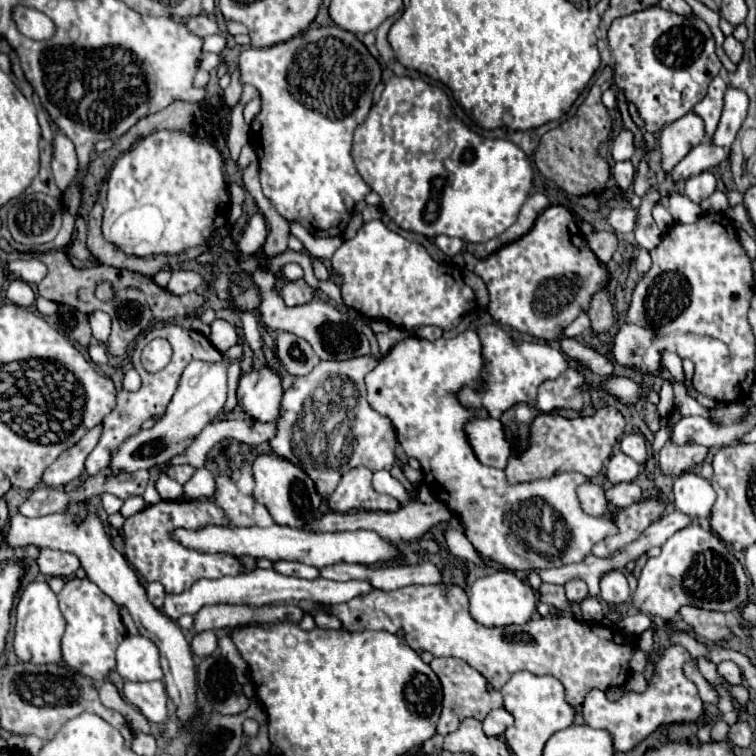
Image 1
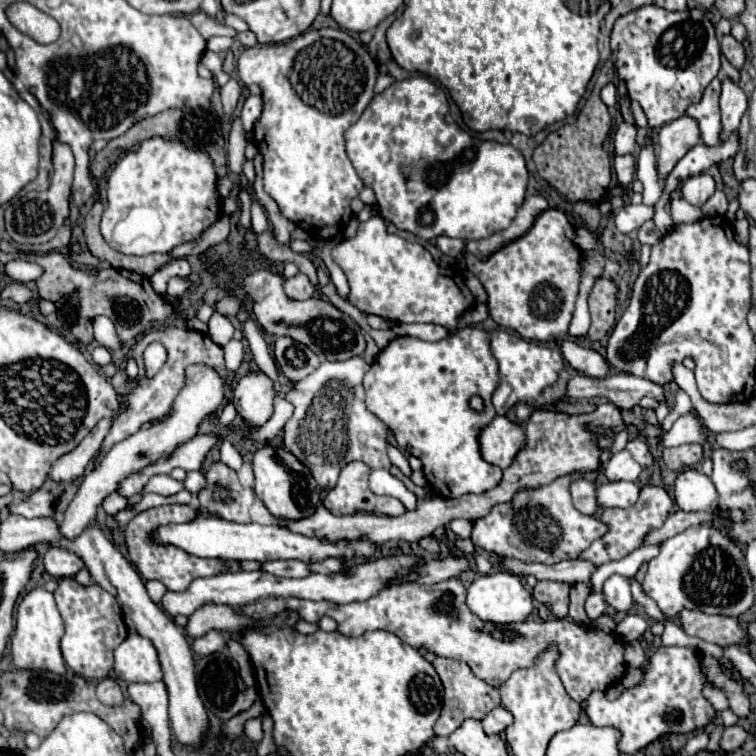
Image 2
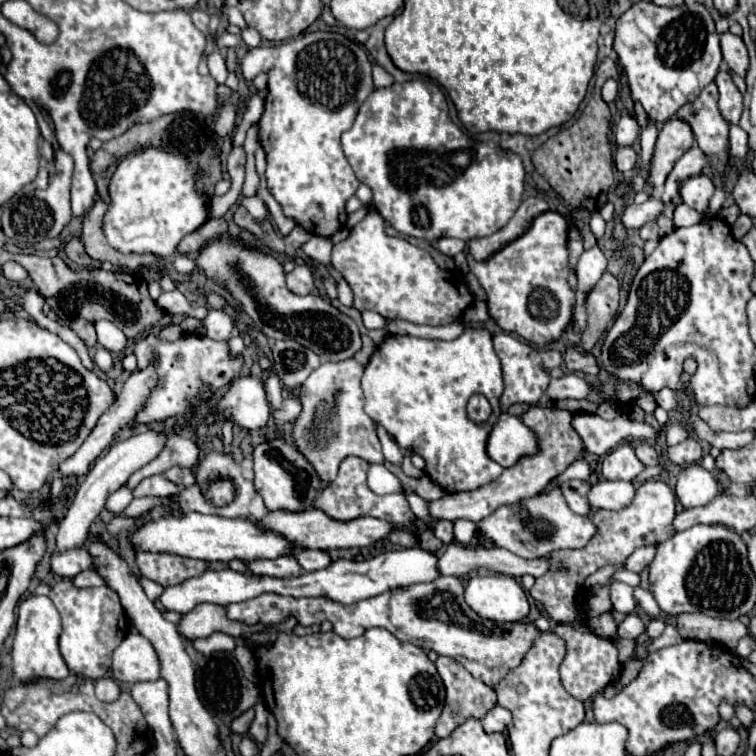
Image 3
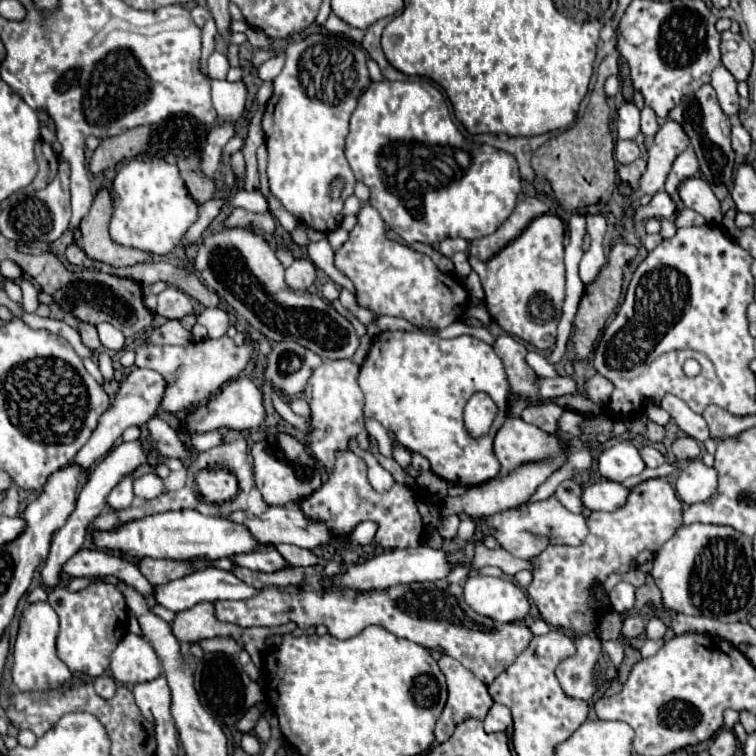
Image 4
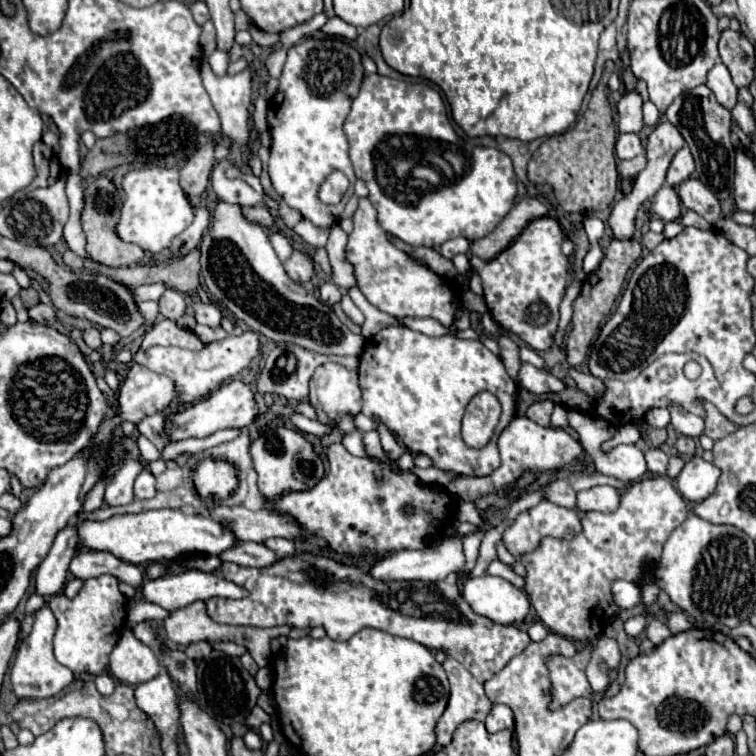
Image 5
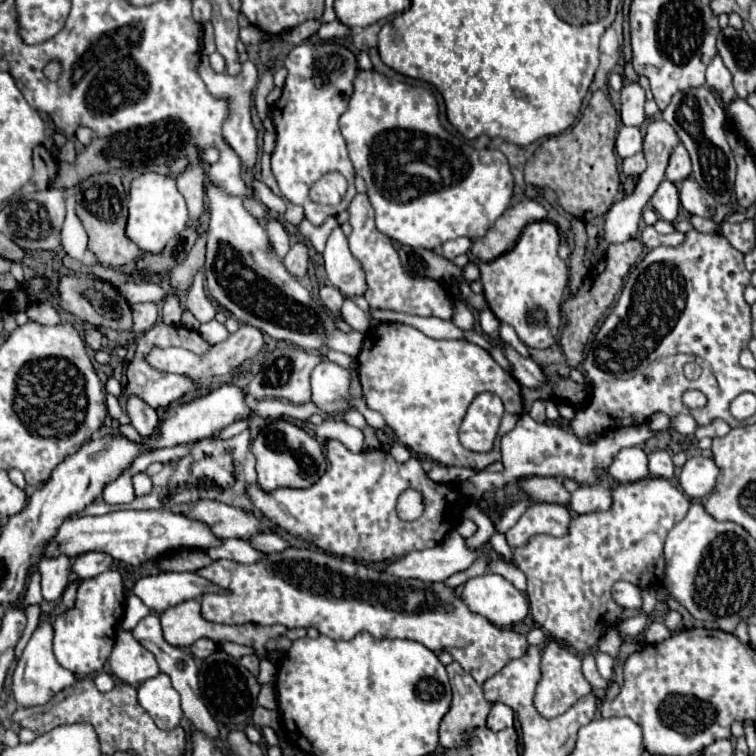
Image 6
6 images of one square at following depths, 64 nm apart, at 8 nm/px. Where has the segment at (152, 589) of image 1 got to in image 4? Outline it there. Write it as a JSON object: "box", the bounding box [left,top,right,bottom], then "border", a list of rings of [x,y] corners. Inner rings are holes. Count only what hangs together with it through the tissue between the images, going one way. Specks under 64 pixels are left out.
{"box":[62,550,152,594],"border":[[[78,550],[62,568],[72,578],[98,578],[116,576],[142,594],[152,594],[152,584],[142,576],[134,562],[128,562],[116,554],[104,550]]]}

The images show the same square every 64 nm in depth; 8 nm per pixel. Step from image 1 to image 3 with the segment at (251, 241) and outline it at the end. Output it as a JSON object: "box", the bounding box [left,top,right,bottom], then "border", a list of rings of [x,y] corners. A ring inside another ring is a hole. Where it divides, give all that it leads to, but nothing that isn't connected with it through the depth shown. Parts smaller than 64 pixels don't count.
{"box":[240,196,268,222],"border":[[[240,196],[240,206],[244,206],[254,216],[256,222],[262,222],[266,218],[266,214],[268,214],[268,208],[266,208],[266,204],[264,204],[264,200],[260,196],[250,196],[250,198]]]}

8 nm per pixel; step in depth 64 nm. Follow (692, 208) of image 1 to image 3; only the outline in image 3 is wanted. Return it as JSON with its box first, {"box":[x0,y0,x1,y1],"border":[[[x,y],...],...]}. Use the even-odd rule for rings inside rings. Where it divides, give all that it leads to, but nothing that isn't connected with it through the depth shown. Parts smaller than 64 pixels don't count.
{"box":[674,204,702,226],"border":[[[678,204],[676,210],[674,210],[674,224],[676,226],[694,226],[694,224],[700,224],[702,222],[702,214],[692,210],[690,206],[684,206],[684,204]]]}

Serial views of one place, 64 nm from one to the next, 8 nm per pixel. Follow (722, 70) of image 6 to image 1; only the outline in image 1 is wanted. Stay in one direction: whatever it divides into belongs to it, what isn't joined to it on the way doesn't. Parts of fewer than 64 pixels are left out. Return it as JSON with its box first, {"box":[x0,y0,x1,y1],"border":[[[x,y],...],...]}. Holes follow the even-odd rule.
{"box":[712,86,748,146],"border":[[[728,86],[726,94],[724,94],[724,110],[722,110],[722,118],[718,124],[718,130],[712,138],[712,144],[718,146],[732,146],[736,132],[740,130],[744,118],[746,118],[746,110],[748,110],[748,96],[746,92]]]}

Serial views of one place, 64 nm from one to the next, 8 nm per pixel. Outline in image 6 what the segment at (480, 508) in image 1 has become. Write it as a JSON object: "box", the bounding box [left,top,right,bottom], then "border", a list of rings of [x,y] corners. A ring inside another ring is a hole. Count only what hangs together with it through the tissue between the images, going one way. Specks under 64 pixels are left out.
{"box":[358,322,570,548],"border":[[[382,322],[366,332],[358,354],[358,374],[368,408],[378,410],[384,416],[386,426],[396,434],[396,440],[414,454],[424,454],[442,466],[482,470],[500,460],[500,438],[516,426],[522,414],[520,384],[510,372],[502,370],[484,348],[468,340],[434,340],[406,324]],[[482,392],[496,394],[506,408],[496,446],[488,454],[466,450],[458,442],[462,418],[470,402]],[[532,504],[520,520],[506,532],[506,540],[512,548],[524,546],[528,538],[534,534],[550,534],[550,536],[564,536],[568,532],[570,512],[566,506],[560,504]]]}

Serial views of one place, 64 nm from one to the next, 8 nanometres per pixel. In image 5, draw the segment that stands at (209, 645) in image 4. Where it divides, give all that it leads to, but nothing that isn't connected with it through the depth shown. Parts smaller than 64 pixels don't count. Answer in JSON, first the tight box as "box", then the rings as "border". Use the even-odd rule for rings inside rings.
{"box":[212,642,246,656],"border":[[[216,642],[212,646],[214,646],[214,650],[220,650],[220,652],[228,654],[228,656],[242,656],[246,652],[244,646],[238,646],[234,642]]]}

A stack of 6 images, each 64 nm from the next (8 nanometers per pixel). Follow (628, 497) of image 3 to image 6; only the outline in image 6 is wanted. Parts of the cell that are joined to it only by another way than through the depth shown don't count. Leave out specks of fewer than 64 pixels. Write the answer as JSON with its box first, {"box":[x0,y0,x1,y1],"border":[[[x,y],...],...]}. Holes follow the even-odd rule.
{"box":[570,484,612,514],"border":[[[594,484],[594,486],[580,486],[576,492],[572,492],[570,498],[570,510],[574,514],[588,514],[598,510],[608,510],[612,506],[612,498],[608,498],[608,486]]]}

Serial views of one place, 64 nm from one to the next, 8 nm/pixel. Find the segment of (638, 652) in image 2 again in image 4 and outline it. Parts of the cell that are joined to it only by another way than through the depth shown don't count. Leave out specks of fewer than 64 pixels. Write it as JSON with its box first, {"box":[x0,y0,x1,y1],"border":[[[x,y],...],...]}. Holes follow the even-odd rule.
{"box":[602,640,624,668],"border":[[[616,640],[602,642],[602,652],[608,656],[608,660],[612,662],[614,668],[620,666],[620,662],[622,662],[622,658],[624,658],[624,648],[622,648],[620,642],[616,642]]]}

